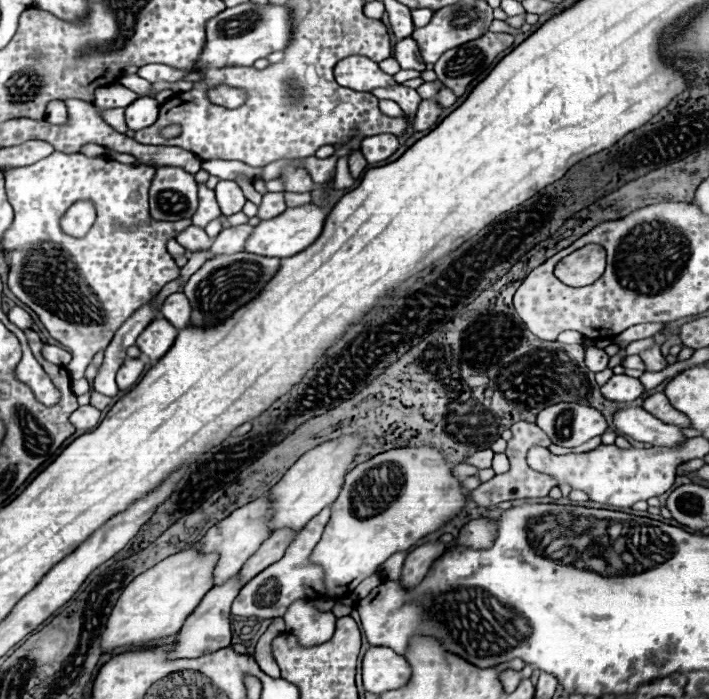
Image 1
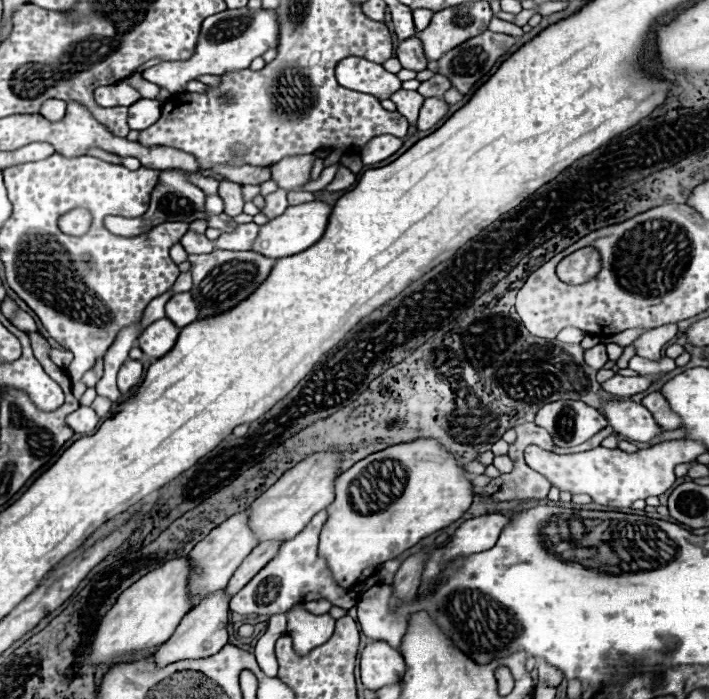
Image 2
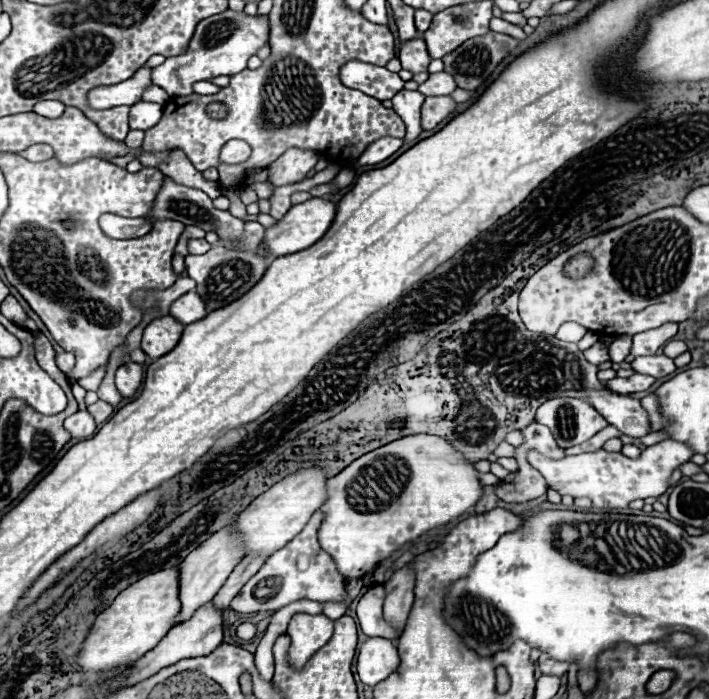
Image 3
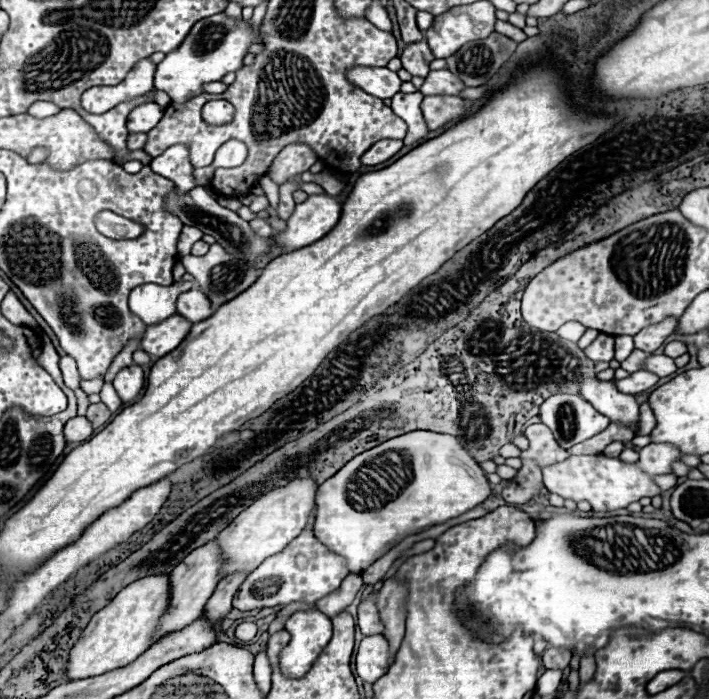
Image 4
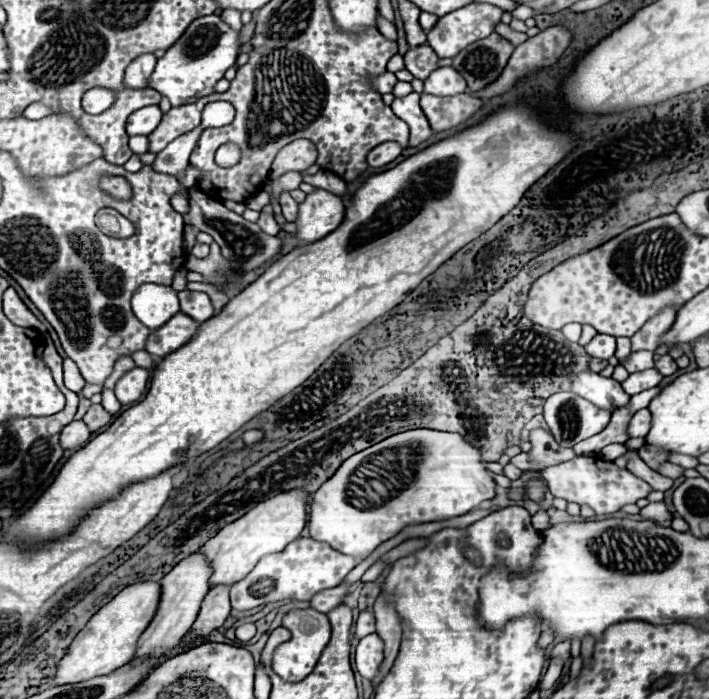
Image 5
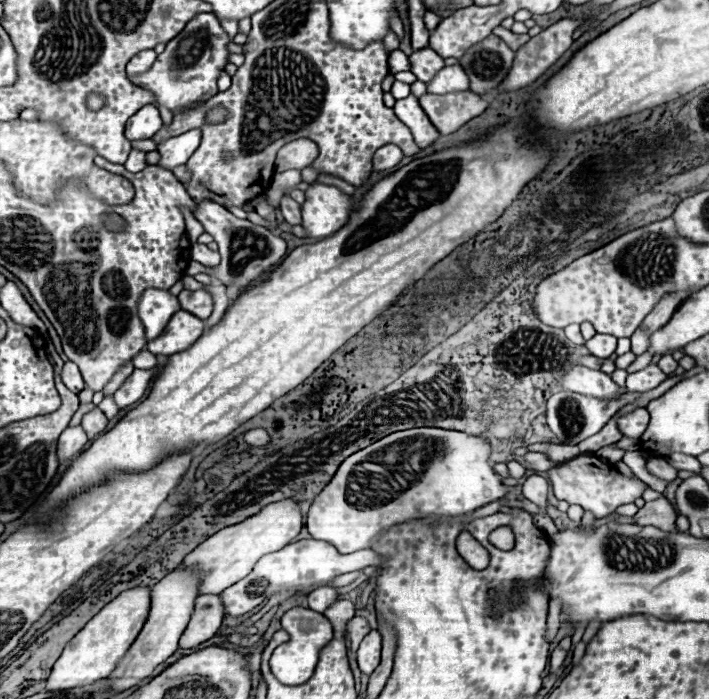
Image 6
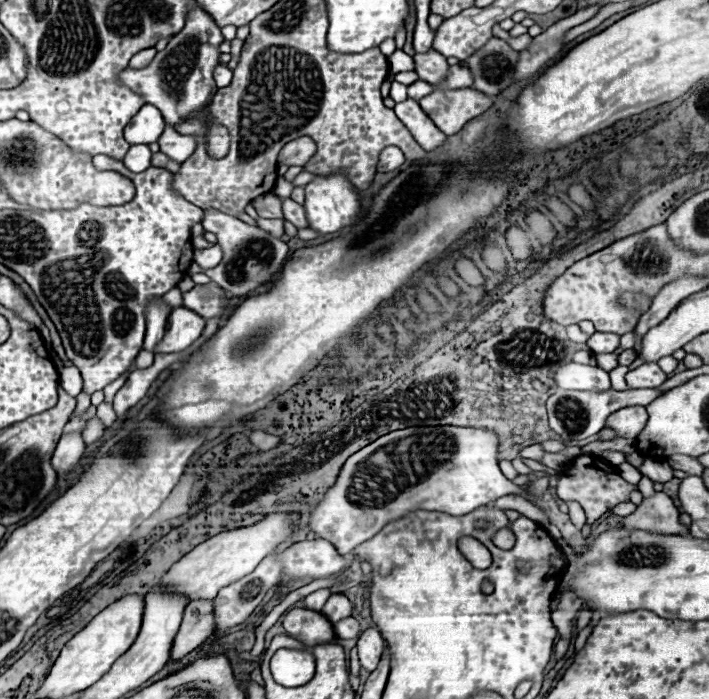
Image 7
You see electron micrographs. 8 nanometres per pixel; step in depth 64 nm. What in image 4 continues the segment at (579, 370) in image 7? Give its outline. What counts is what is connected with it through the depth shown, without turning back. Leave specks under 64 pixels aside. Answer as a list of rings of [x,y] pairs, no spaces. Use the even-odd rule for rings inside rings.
[[[584,378],[580,382],[580,394],[600,414],[608,416],[610,422],[628,426],[632,432],[636,432],[638,418],[640,418],[640,406],[636,404],[634,396],[618,392],[614,388],[612,380],[598,380],[598,378],[590,380],[590,378]]]

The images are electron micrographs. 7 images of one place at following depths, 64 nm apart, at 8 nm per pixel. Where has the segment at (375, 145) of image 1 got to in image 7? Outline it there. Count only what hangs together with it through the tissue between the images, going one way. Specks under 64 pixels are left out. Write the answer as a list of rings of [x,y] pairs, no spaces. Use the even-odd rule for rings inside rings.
[[[390,146],[390,148],[382,150],[382,154],[378,158],[378,172],[392,172],[402,164],[404,164],[402,150],[398,150],[396,146]]]

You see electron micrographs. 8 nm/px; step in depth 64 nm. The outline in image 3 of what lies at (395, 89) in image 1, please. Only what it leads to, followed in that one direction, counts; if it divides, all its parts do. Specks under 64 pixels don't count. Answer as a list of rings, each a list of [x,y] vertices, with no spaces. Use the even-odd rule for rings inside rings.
[[[400,90],[394,98],[392,98],[392,104],[394,104],[394,110],[396,114],[406,122],[408,126],[408,134],[404,140],[414,140],[420,136],[422,128],[420,128],[420,106],[424,102],[424,94],[418,94],[416,90]]]

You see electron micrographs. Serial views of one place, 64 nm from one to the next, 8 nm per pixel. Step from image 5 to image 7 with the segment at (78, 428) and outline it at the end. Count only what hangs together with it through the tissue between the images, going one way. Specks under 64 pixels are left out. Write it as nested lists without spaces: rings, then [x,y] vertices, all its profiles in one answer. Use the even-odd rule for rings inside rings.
[[[72,432],[72,434],[64,434],[56,446],[56,452],[54,452],[54,458],[52,458],[52,466],[54,470],[64,476],[64,474],[70,474],[80,458],[84,456],[84,450],[86,450],[86,444],[84,444],[84,438],[82,434],[78,432]]]

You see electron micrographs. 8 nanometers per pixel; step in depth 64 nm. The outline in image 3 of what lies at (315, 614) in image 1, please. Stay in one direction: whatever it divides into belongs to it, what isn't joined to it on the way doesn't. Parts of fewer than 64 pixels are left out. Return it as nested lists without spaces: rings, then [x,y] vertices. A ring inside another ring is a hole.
[[[294,614],[288,624],[288,636],[292,638],[292,646],[288,650],[290,664],[302,668],[314,650],[322,648],[330,640],[332,628],[334,622],[324,614]]]

